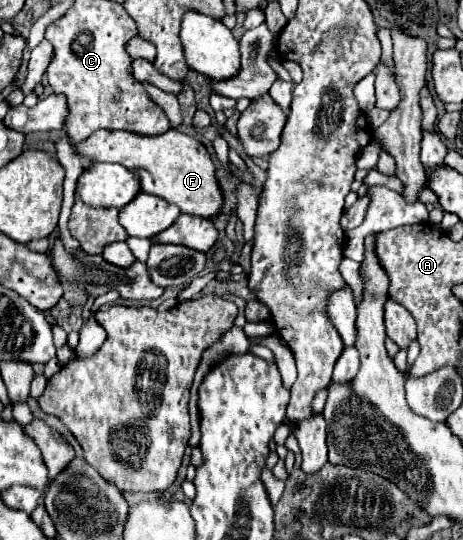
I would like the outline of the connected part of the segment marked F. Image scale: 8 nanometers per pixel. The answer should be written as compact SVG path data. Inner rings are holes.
M96 130L88 140L74 146L80 158L90 162L118 162L128 170L136 170L142 190L178 204L184 214L214 218L220 214L224 196L216 178L216 166L206 146L180 130L168 130L160 136L140 136L124 130Z

